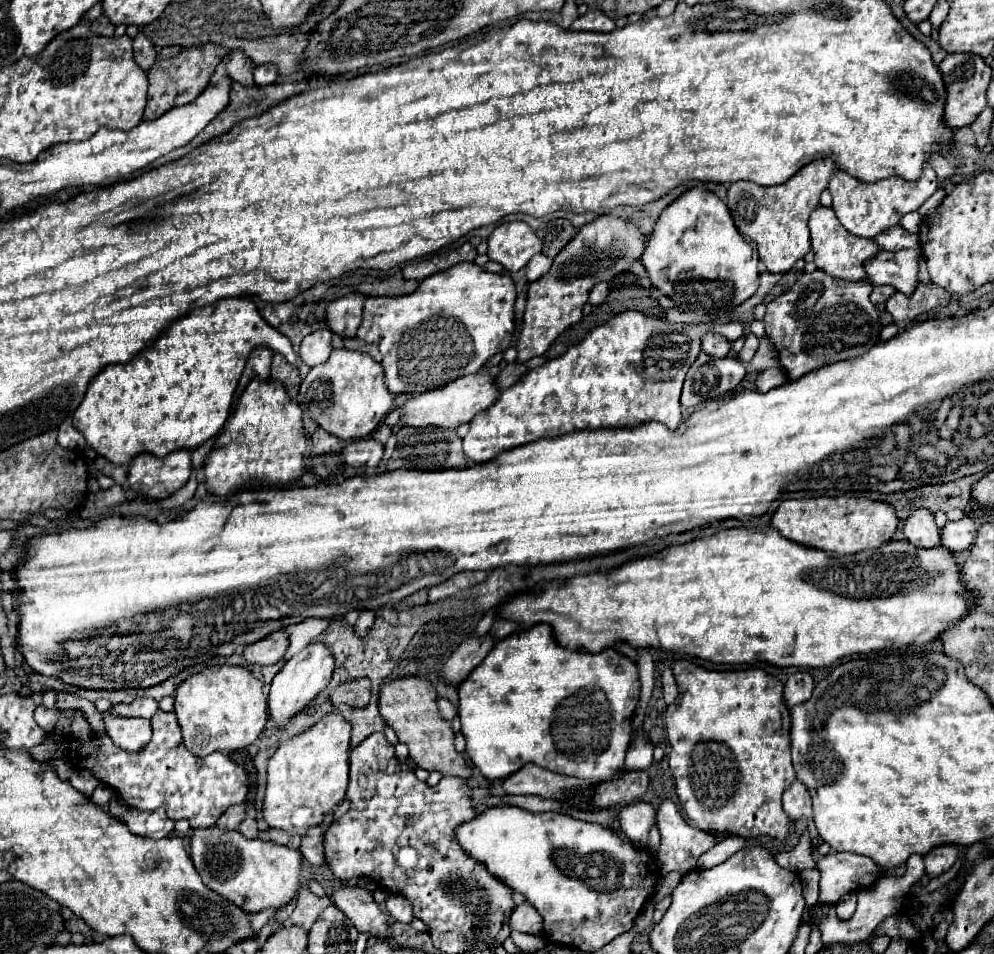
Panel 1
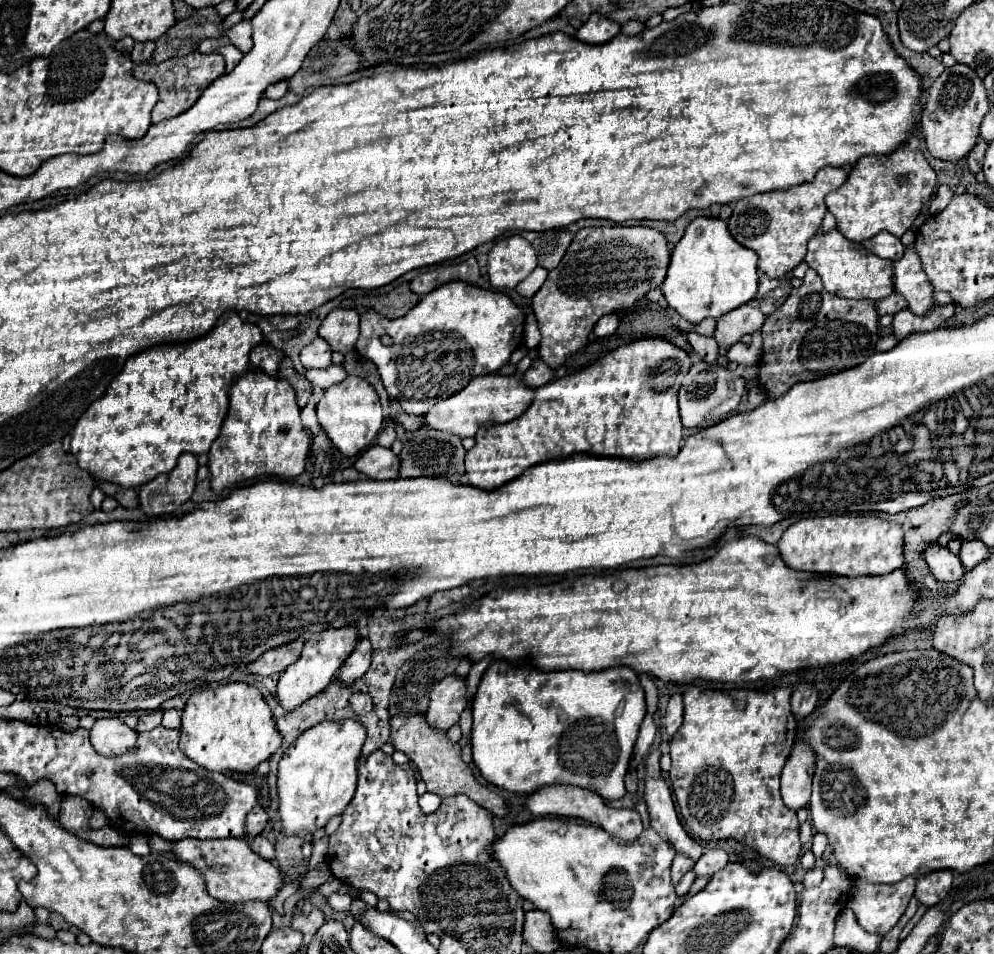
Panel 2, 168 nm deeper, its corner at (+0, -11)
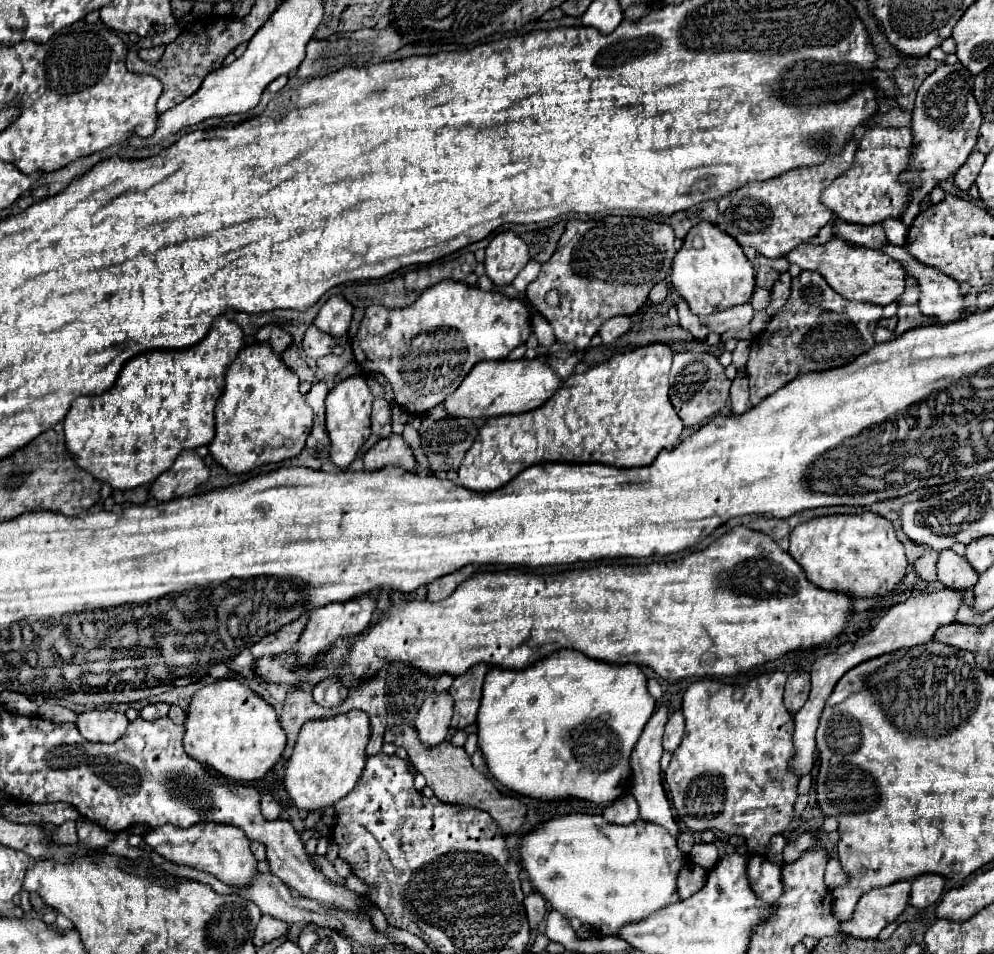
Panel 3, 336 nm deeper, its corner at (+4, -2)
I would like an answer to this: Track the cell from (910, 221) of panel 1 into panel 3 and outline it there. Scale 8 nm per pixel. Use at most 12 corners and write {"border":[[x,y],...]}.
{"border":[[886,220],[890,244],[906,244],[908,228],[898,220]]}

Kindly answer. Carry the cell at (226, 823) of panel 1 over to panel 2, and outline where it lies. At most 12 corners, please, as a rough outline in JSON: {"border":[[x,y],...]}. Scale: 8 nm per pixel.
{"border":[[256,805],[246,819],[250,835],[260,835],[268,823],[268,813]]}

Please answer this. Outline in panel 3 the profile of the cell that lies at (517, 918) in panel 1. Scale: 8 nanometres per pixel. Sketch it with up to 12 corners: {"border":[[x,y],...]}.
{"border":[[536,892],[524,898],[528,924],[536,928],[546,918],[546,900]]}

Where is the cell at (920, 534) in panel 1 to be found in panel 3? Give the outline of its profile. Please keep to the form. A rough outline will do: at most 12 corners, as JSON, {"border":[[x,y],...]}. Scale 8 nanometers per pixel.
{"border":[[942,550],[936,576],[946,588],[968,590],[978,582],[964,556]]}

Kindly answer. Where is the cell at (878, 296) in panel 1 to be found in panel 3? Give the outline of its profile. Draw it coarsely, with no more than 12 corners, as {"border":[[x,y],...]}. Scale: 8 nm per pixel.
{"border":[[908,276],[906,292],[898,304],[918,302],[918,284]]}

